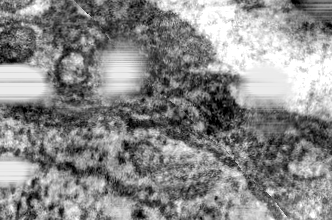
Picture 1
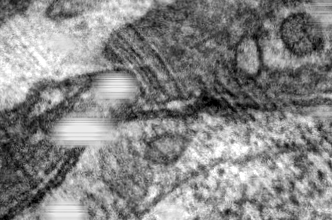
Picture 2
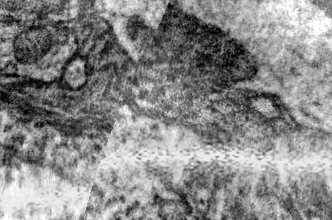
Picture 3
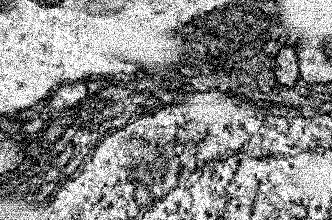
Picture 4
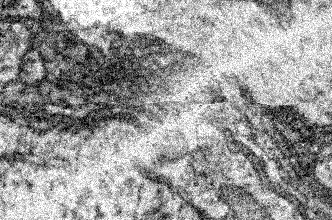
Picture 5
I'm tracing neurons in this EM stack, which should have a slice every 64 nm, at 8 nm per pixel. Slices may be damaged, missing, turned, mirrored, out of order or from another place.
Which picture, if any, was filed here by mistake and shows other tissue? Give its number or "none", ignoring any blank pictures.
none

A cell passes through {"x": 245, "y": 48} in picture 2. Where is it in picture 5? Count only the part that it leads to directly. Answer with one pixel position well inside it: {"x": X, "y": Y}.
{"x": 33, "y": 72}

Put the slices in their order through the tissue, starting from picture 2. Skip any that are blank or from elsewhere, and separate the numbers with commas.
2, 4, 1, 3, 5

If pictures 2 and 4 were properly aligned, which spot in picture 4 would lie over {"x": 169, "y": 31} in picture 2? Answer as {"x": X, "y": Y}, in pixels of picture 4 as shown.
{"x": 210, "y": 37}

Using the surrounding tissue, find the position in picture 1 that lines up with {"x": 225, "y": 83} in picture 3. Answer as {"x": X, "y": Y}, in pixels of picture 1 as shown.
{"x": 198, "y": 71}

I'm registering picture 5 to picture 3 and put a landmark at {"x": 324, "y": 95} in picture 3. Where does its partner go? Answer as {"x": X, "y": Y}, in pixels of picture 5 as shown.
{"x": 291, "y": 81}

